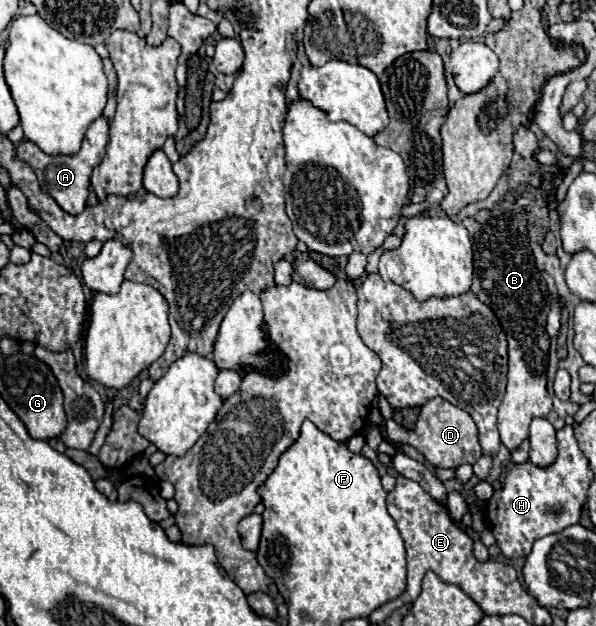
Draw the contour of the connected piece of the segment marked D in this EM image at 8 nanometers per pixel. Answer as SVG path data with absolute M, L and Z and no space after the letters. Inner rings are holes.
M440 397L430 399L420 409L420 417L418 417L418 423L416 423L414 431L406 431L396 421L386 421L386 435L394 443L412 445L434 467L452 469L452 467L458 467L462 463L474 465L482 457L482 449L480 449L480 443L478 443L478 429L476 429L474 419L466 411L454 407L452 403L448 403L446 399L440 399Z

